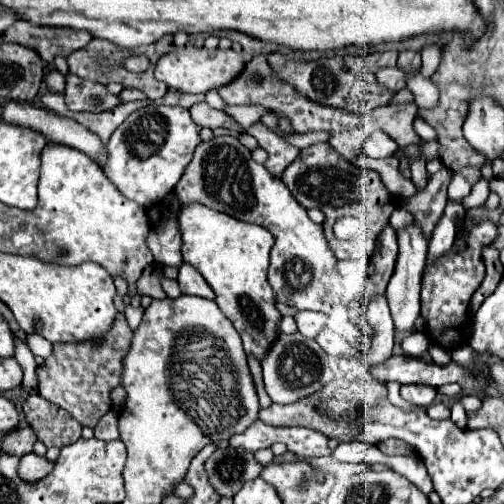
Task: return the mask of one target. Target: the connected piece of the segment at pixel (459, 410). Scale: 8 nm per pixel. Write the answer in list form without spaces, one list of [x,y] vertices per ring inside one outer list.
[[[455,397],[453,399],[453,407],[451,407],[451,421],[457,425],[457,427],[461,427],[461,429],[467,429],[467,413],[465,413],[465,409],[461,407],[461,403],[459,403],[459,397]]]

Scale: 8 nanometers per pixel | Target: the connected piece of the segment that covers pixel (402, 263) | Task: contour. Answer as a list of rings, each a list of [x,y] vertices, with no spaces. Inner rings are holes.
[[[417,225],[401,229],[397,237],[399,237],[399,257],[397,257],[395,273],[387,287],[387,301],[389,301],[389,309],[391,309],[395,327],[399,331],[411,331],[411,329],[415,329],[415,319],[419,317],[419,291],[421,291],[421,277],[423,277],[423,269],[425,269],[429,241],[421,235],[421,229]]]

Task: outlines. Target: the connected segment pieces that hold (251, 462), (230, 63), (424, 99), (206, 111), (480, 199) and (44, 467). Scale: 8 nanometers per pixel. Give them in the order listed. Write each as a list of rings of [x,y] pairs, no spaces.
[[[217,449],[205,463],[205,471],[221,497],[233,497],[245,481],[259,477],[263,465],[245,449]]]
[[[187,45],[183,49],[177,49],[177,53],[163,55],[157,61],[155,79],[157,81],[163,81],[169,89],[199,95],[199,93],[207,93],[211,89],[219,89],[219,87],[231,83],[233,79],[237,79],[239,73],[243,71],[245,63],[247,61],[243,59],[243,55],[237,55],[231,49],[229,51],[223,51],[223,53],[217,53],[217,51],[207,51],[205,47],[197,49],[193,45]]]
[[[419,71],[407,75],[407,87],[415,95],[415,105],[419,109],[423,109],[423,107],[435,107],[437,105],[437,99],[439,99],[437,87],[431,83],[431,79],[423,77]]]
[[[197,103],[197,105],[193,105],[191,109],[191,117],[193,117],[193,121],[197,123],[197,125],[201,125],[201,127],[209,127],[209,129],[219,129],[219,127],[223,127],[223,129],[229,129],[229,131],[243,131],[243,127],[235,121],[235,119],[231,119],[229,115],[225,115],[223,111],[217,111],[217,109],[213,109],[213,107],[209,107],[207,103]]]
[[[479,179],[473,187],[471,187],[471,193],[463,199],[463,207],[465,209],[471,209],[471,207],[481,207],[489,197],[489,185],[487,185],[487,179]]]
[[[29,453],[29,455],[23,455],[23,457],[21,457],[17,475],[19,475],[25,483],[35,483],[35,481],[43,479],[51,469],[53,469],[53,463],[49,463],[45,457],[39,457],[39,455],[35,455],[35,453]]]

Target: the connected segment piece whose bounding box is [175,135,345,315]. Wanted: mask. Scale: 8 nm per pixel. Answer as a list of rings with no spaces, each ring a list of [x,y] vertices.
[[[217,135],[213,141],[203,141],[185,169],[183,179],[177,183],[175,193],[183,205],[201,203],[245,223],[261,225],[273,233],[275,247],[271,251],[269,283],[277,293],[277,301],[297,309],[323,311],[327,315],[345,305],[341,293],[337,293],[341,279],[335,267],[337,257],[325,239],[323,225],[313,223],[283,181],[273,179],[263,165],[255,163],[251,159],[251,151],[245,149],[235,137]]]

